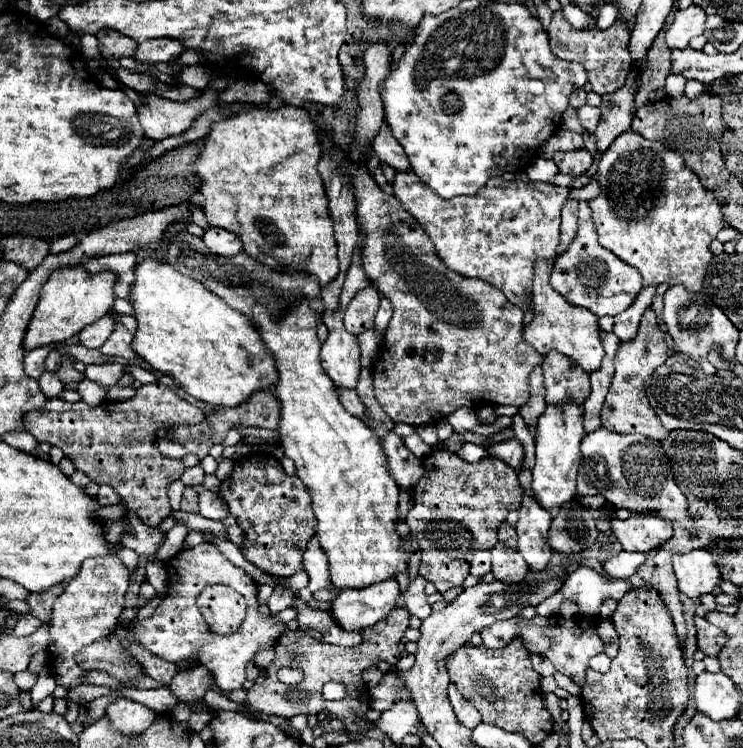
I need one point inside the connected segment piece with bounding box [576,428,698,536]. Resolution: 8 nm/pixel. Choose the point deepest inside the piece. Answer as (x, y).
(630, 471)

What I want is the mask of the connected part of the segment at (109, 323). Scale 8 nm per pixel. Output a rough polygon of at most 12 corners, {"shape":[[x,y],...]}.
{"shape":[[108,312],[78,334],[86,348],[100,348],[116,326]]}

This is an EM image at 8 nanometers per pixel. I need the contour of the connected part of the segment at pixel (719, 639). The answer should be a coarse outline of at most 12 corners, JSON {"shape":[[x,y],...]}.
{"shape":[[696,616],[698,648],[706,656],[718,656],[726,634],[706,618]]}

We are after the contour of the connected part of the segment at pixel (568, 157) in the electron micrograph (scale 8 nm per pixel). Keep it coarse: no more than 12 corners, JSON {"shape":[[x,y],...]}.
{"shape":[[588,150],[556,152],[562,174],[582,176],[592,166]]}

